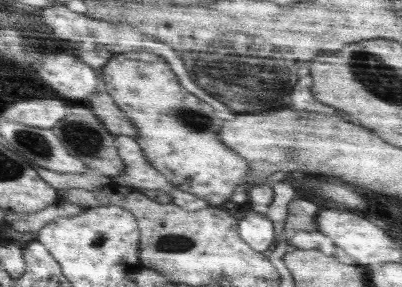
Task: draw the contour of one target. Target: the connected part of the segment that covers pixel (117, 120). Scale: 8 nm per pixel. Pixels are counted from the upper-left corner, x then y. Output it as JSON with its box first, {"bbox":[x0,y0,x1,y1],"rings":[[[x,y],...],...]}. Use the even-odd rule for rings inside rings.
{"bbox":[83,92,137,138],"rings":[[[107,92],[94,93],[83,101],[93,110],[93,113],[102,121],[107,131],[115,137],[125,135],[131,138],[137,136],[135,126],[130,119],[115,105],[113,98]]]}

